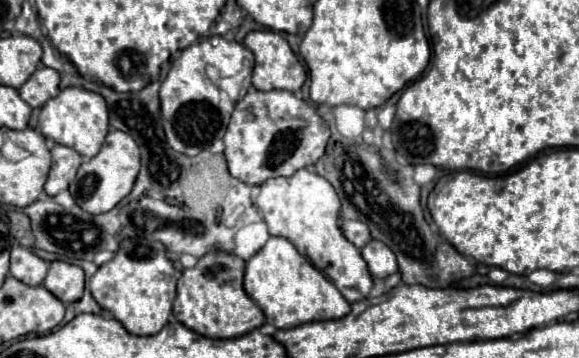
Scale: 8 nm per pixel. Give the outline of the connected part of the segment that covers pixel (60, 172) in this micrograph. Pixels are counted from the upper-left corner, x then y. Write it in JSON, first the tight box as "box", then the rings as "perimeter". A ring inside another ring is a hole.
{"box":[45,145,83,195],"perimeter":[[[55,145],[51,149],[51,157],[53,157],[53,165],[45,183],[47,195],[55,195],[67,189],[71,181],[75,180],[79,165],[83,163],[83,157],[75,149],[65,145]]]}

